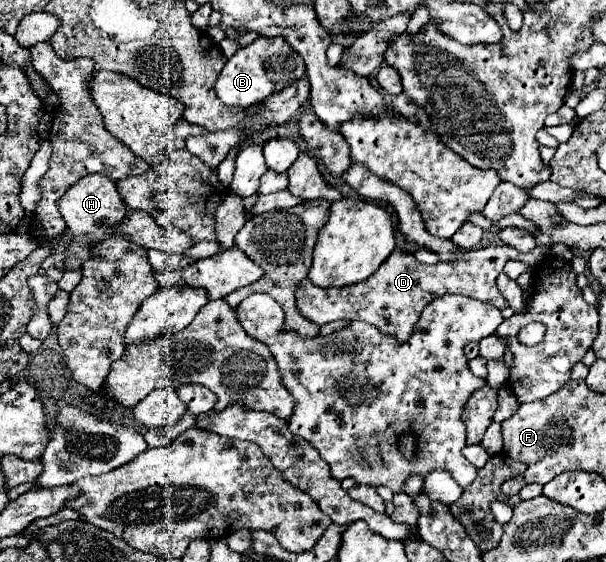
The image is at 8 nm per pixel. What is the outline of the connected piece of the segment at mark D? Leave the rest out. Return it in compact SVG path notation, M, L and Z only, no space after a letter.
M487 246L479 250L463 252L457 260L439 262L427 266L415 260L411 252L393 250L393 256L381 264L381 268L361 284L351 284L345 288L317 288L309 278L299 284L295 292L295 304L301 316L323 326L333 320L363 320L377 326L385 334L393 334L399 340L407 340L427 304L437 296L461 294L481 302L489 302L495 308L507 308L505 298L497 290L497 276L503 272L505 262L509 260L529 260L529 264L539 264L547 254L547 248L537 246L535 250L521 254L509 246Z

